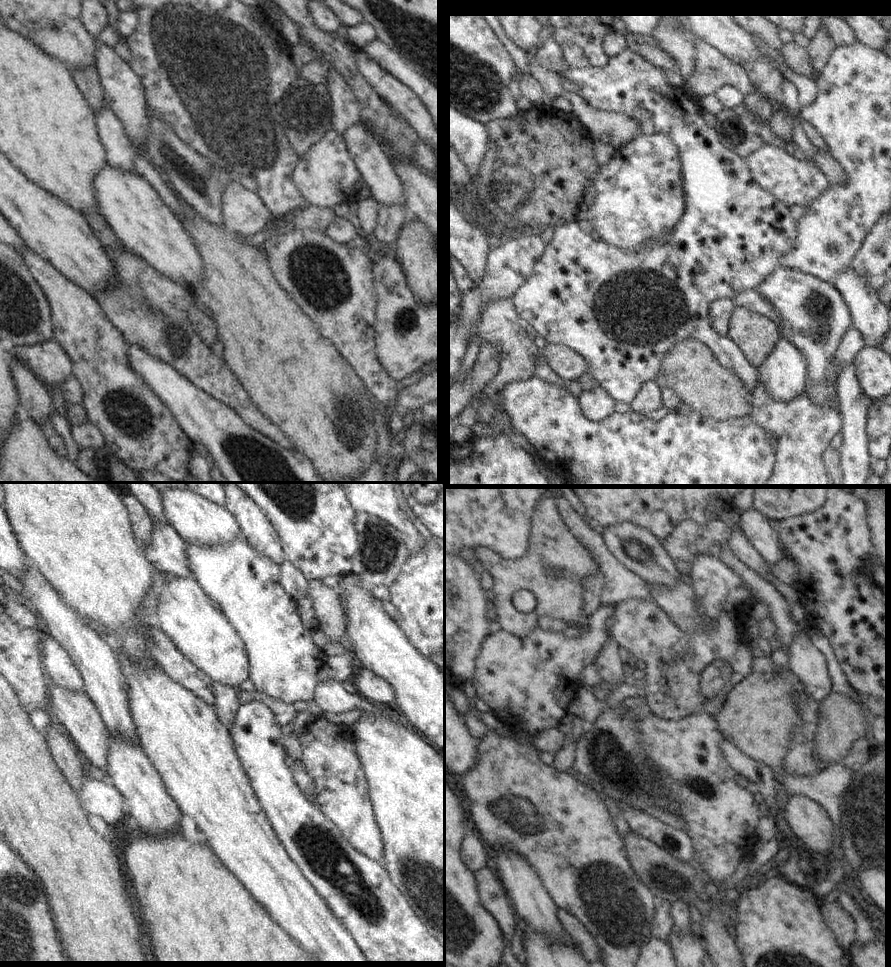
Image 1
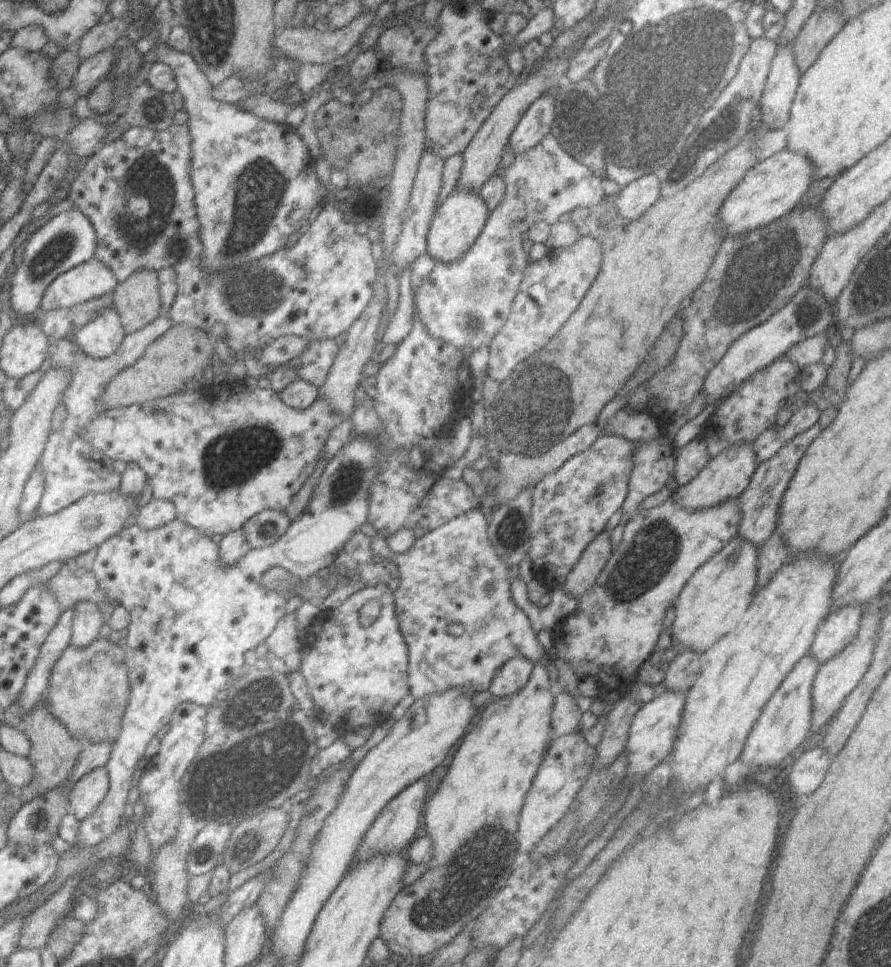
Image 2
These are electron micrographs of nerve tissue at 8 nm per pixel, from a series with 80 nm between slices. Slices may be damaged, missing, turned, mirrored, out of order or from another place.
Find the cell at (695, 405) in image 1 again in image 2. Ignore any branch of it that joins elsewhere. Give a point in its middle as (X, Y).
(183, 352)

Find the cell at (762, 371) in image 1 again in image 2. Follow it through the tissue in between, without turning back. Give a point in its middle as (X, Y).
(101, 338)

